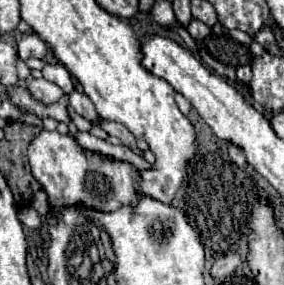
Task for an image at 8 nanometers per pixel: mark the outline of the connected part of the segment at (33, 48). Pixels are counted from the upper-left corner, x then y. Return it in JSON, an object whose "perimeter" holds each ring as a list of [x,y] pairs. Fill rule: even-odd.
{"perimeter":[[[28,33],[22,37],[22,41],[18,43],[18,55],[20,59],[28,59],[28,57],[38,57],[44,59],[48,47],[46,43],[36,35],[36,33]]]}

